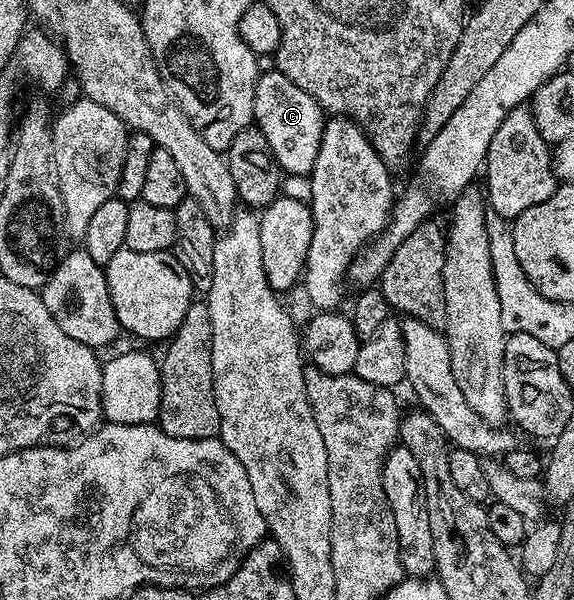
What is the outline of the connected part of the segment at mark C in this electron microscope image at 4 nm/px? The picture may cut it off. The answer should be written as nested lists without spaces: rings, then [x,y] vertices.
[[[270,68],[266,74],[265,71],[258,73],[255,84],[253,122],[263,132],[263,136],[267,136],[269,152],[286,175],[301,174],[301,176],[307,176],[313,171],[315,156],[319,154],[321,133],[325,130],[326,121],[327,114],[321,109],[321,105],[310,94],[303,92],[303,88],[299,88],[299,84],[291,84],[291,80],[287,80],[287,76],[283,76],[280,70]]]

